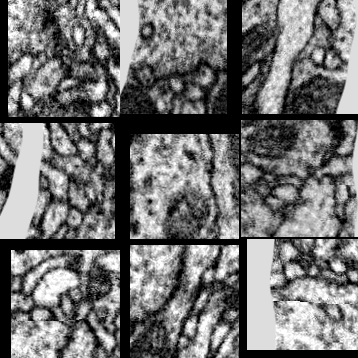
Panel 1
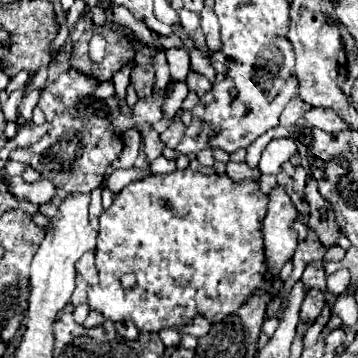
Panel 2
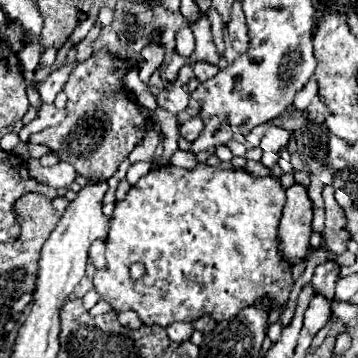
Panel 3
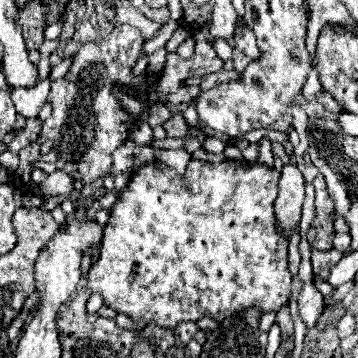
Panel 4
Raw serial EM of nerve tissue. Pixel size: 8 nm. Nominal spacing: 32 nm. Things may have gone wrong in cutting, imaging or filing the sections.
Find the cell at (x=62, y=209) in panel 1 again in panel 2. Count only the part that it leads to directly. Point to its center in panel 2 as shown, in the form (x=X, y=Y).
(x=176, y=98)

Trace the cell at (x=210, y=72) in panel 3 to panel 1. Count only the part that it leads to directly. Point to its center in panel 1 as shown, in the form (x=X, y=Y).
(x=77, y=196)

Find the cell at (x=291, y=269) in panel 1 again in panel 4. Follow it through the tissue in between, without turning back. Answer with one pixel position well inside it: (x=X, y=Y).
(x=177, y=158)

